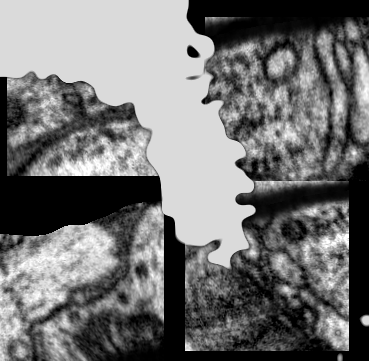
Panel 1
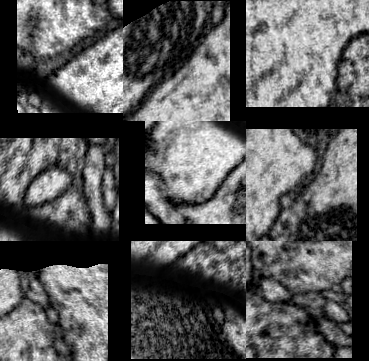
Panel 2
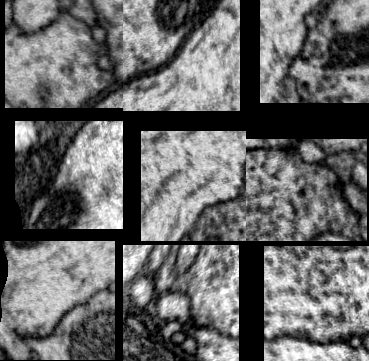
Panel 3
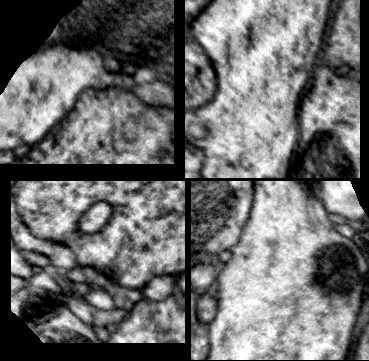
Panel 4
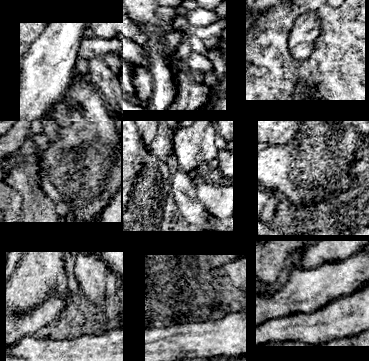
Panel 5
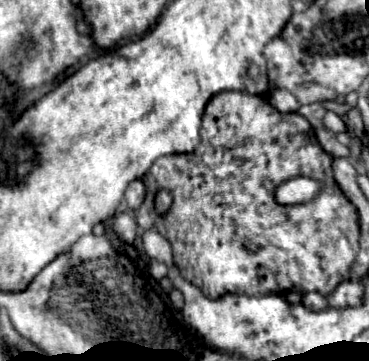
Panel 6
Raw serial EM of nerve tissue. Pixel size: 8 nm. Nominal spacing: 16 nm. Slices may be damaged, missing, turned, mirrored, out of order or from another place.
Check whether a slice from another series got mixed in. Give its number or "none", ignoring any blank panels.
5

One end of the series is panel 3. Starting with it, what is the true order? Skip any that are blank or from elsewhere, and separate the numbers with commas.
3, 2, 6, 4, 1

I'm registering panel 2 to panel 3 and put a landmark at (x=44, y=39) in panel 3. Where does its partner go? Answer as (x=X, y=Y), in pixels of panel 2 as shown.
(x=8, y=323)

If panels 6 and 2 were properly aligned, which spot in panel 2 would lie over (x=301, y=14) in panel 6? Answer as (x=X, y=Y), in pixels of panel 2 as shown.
(x=288, y=210)

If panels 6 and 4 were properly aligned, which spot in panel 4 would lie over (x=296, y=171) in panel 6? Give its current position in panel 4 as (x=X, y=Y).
(x=106, y=234)

